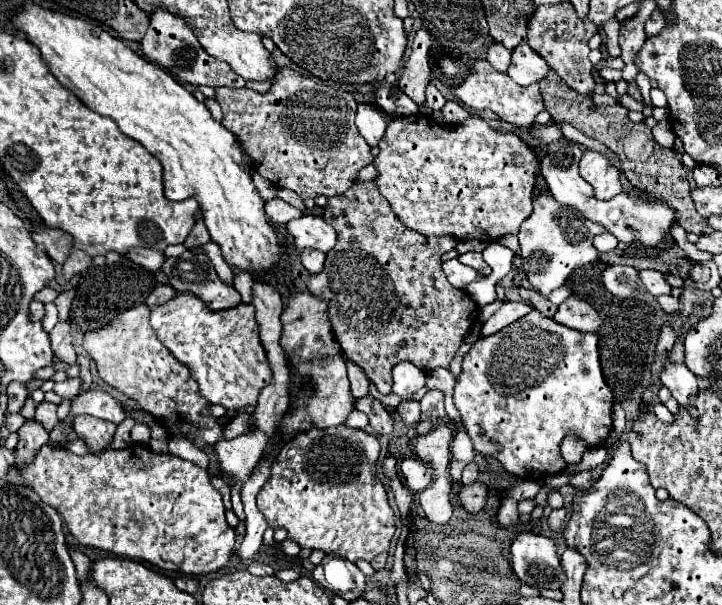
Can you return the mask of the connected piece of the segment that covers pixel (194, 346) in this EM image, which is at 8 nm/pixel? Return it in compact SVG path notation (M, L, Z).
M178 294L166 304L152 308L150 324L160 342L190 368L200 384L200 394L212 404L222 404L228 410L228 416L236 416L236 410L256 404L260 390L272 380L266 352L258 338L252 304L238 304L222 312L212 312L196 296Z

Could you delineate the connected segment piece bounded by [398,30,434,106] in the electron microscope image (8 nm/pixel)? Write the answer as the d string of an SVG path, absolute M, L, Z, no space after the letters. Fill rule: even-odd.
M418 30L414 34L414 42L412 42L412 54L410 58L404 62L402 68L402 78L398 78L398 86L400 90L412 98L418 106L424 104L424 90L426 84L430 82L430 50L434 46L434 38L426 32L426 30Z

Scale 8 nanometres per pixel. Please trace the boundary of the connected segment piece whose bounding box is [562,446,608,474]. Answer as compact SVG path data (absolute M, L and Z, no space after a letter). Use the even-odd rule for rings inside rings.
M604 446L600 448L588 448L584 454L582 454L582 460L580 464L572 464L572 466L566 466L566 470L562 474L578 474L578 472L584 472L584 470L592 470L596 466L602 466L606 462L606 456L608 456L608 450Z

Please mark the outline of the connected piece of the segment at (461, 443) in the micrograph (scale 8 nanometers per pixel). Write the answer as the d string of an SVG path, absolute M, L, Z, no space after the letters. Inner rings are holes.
M448 420L448 424L452 426L454 430L454 440L452 440L452 456L458 458L458 460L464 460L466 464L472 462L472 454L474 454L474 448L472 448L472 440L468 436L468 432L464 430L464 426L456 424L454 420Z

